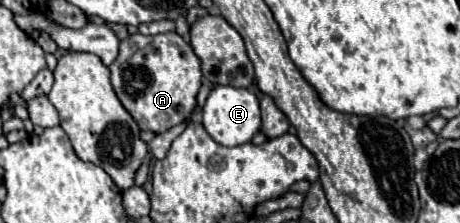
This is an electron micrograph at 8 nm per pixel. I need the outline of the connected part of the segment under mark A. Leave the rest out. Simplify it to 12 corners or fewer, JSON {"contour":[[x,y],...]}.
{"contour":[[175,31],[121,41],[111,83],[141,131],[191,117],[201,67]]}

